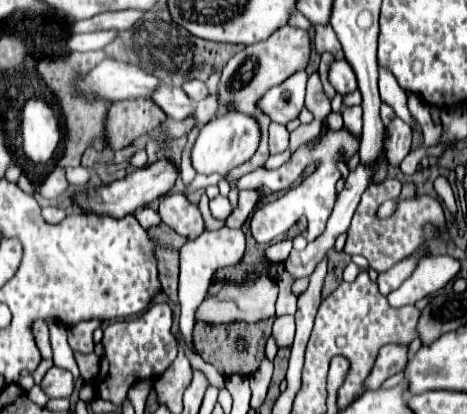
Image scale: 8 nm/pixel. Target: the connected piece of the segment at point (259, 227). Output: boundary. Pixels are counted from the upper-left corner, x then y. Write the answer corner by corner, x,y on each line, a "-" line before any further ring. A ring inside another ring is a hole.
344,128
334,132
330,130
328,134
324,134
320,138
320,142
314,146
314,148
306,148
306,146
300,146
294,154
292,154
292,162
272,170
272,172
266,172
262,174
262,170
258,170
258,174
248,174
244,176
244,180
240,180
240,184
252,184
254,178
256,178
256,184
262,184
264,182
290,182
292,186
292,180
296,180
296,170
298,170
298,176
306,170
308,164
316,164
316,170
308,176
304,176
302,184
300,186
294,186
290,188
284,196
280,196
278,200
274,202
268,202
264,204
254,214
252,214
252,224
250,224
250,230
252,230
252,236
258,244
270,244
272,240
284,236
292,226
294,222
300,218
300,216
306,216
308,218
308,242
316,240
324,228
326,228
326,222
330,218
330,212
332,212
332,206
334,206
334,198
336,198
336,182
338,178
342,176
336,168
336,162
340,162
340,154
338,150
344,148
346,154
352,158
354,152
358,150
358,140
354,136
350,136

